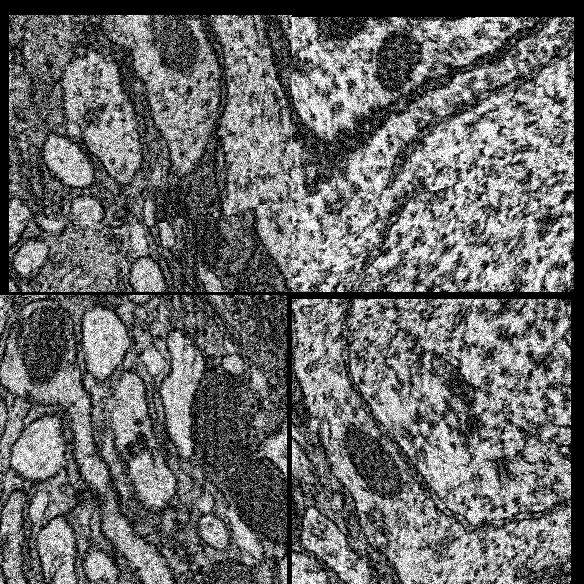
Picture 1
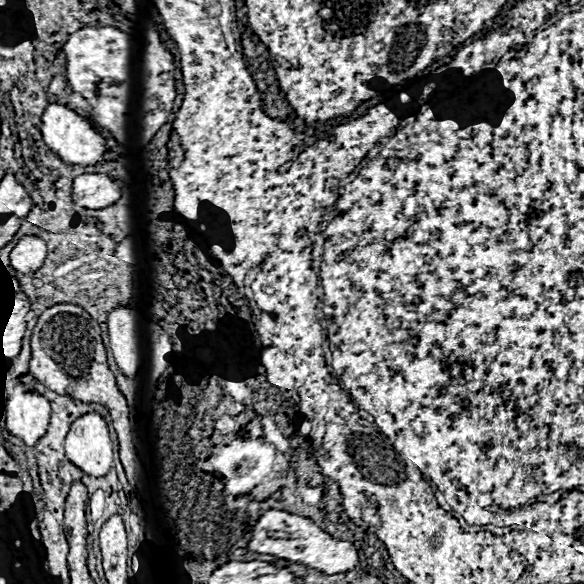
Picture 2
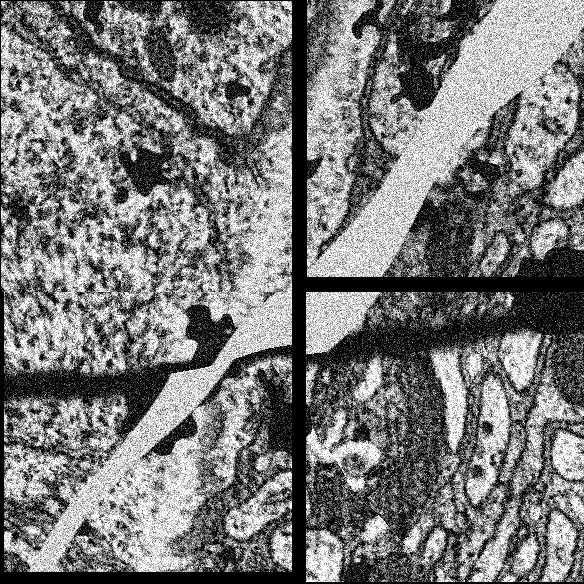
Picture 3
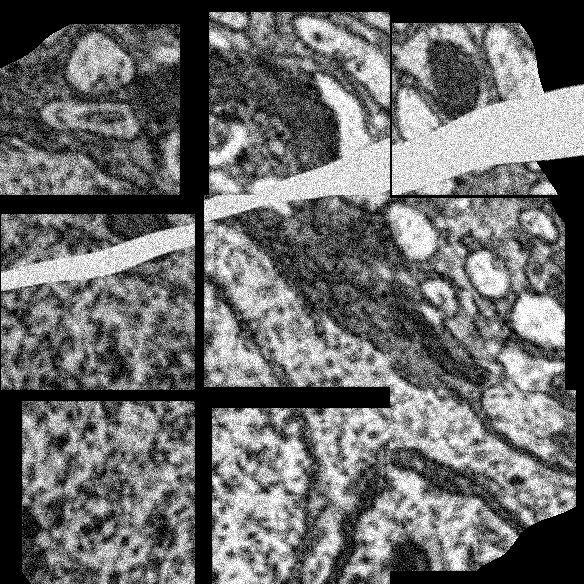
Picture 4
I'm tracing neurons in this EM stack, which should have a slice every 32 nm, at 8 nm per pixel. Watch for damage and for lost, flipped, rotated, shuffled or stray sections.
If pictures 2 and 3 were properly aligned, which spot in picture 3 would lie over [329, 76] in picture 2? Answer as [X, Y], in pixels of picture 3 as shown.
[223, 75]

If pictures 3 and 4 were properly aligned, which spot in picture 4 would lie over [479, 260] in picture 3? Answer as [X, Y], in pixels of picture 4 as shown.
[423, 297]

